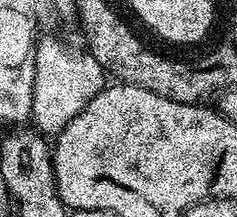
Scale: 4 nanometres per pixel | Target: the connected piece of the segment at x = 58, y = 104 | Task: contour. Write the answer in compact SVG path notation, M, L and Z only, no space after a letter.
M44 33L37 38L36 41L36 72L34 73L34 105L32 106L31 122L34 124L35 130L45 137L55 137L60 134L62 129L66 129L66 125L70 125L70 121L74 121L74 117L78 117L78 113L82 113L82 109L86 109L86 105L90 102L98 92L106 85L106 72L102 65L98 65L98 61L93 55L71 51L68 47L63 47L56 40L57 36L52 33Z

